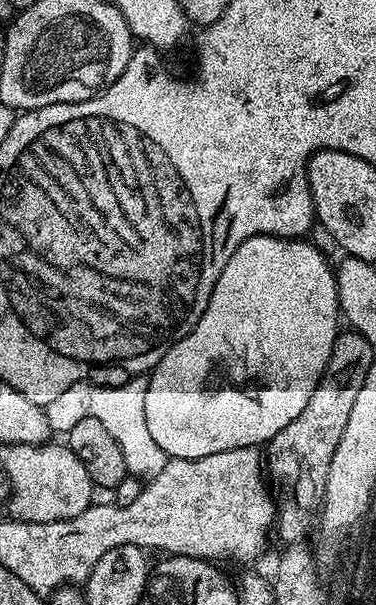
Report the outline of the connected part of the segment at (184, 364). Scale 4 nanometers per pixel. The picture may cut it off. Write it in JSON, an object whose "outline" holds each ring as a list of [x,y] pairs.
{"outline":[[[261,234],[255,238],[244,240],[236,252],[224,264],[216,284],[212,288],[212,296],[208,300],[206,310],[200,316],[198,323],[167,352],[154,367],[146,383],[144,396],[144,417],[152,438],[170,458],[199,458],[212,456],[216,452],[228,452],[232,448],[248,448],[249,446],[265,447],[304,408],[308,405],[308,396],[322,379],[324,368],[328,364],[328,356],[332,356],[332,348],[337,340],[340,327],[340,311],[338,308],[338,279],[332,266],[326,263],[327,255],[319,250],[310,240],[295,240],[292,238],[273,238],[270,234]]]}

